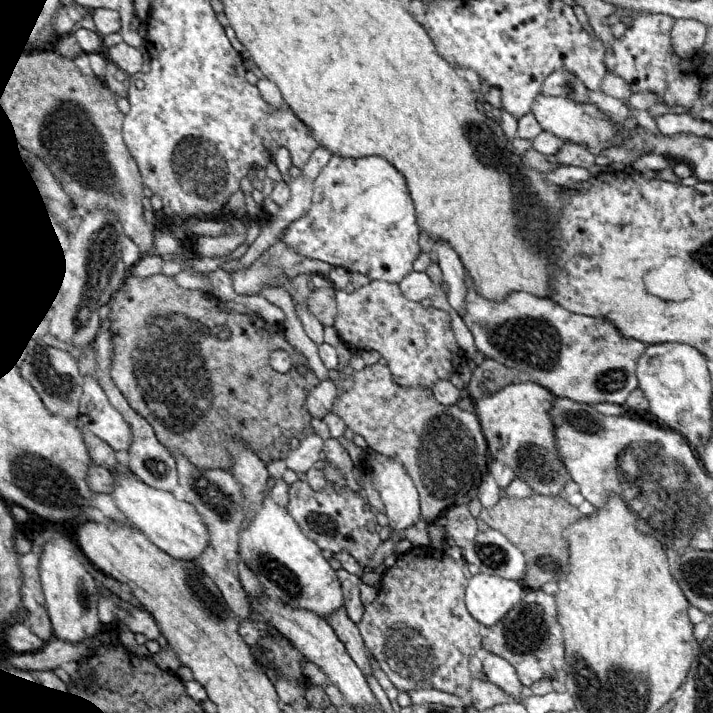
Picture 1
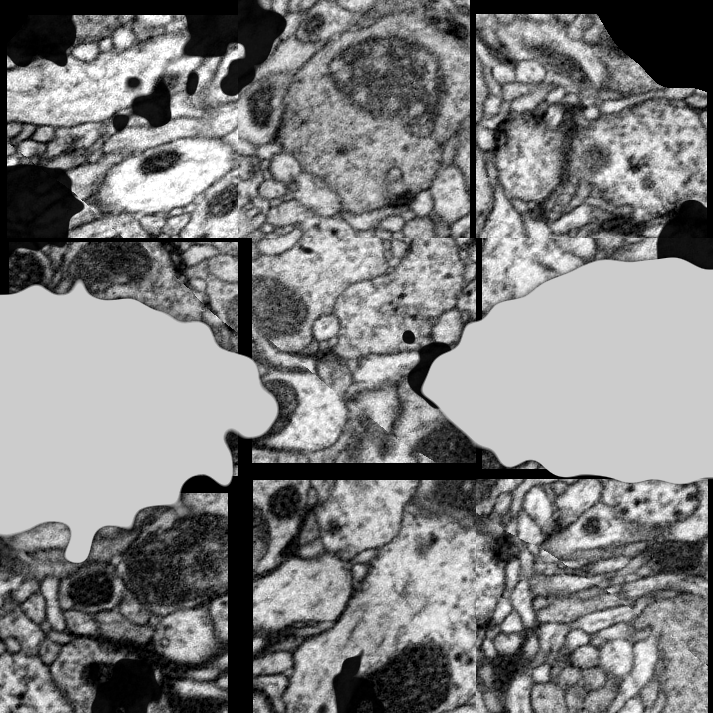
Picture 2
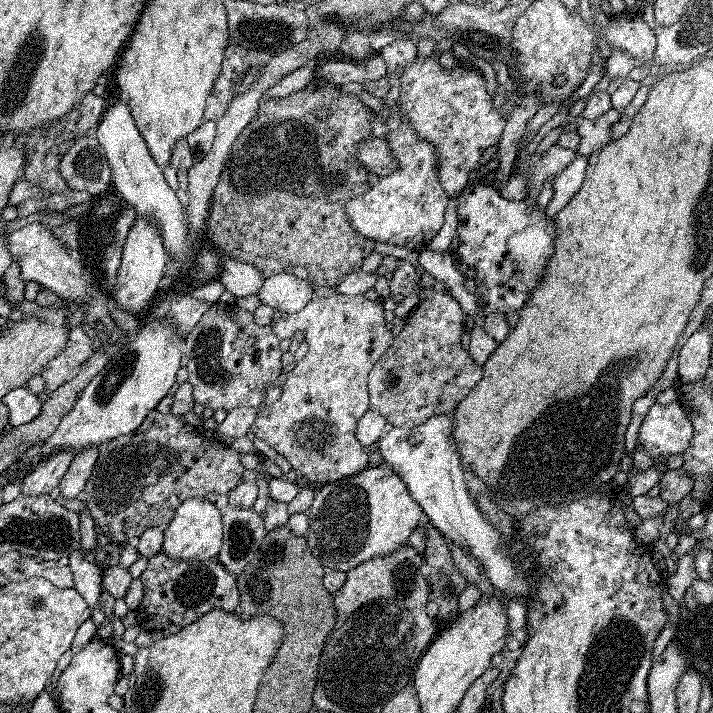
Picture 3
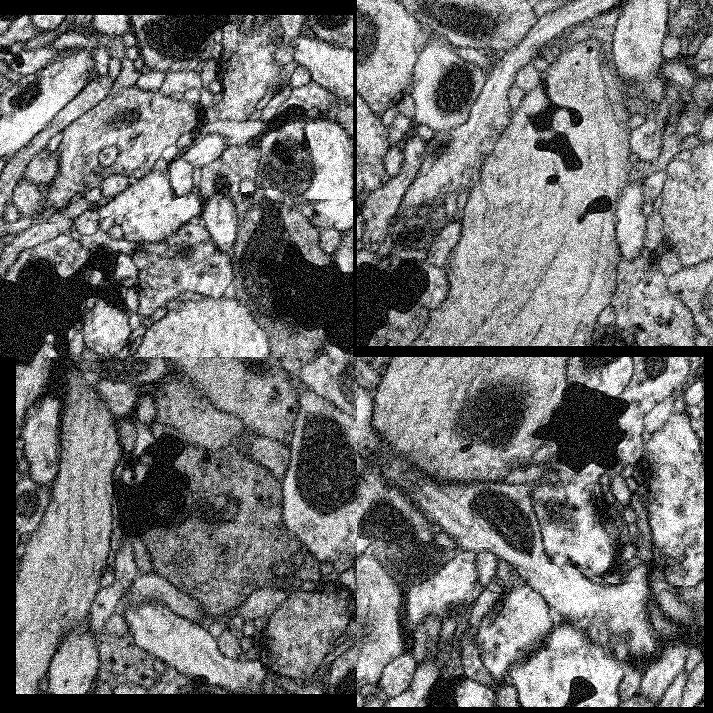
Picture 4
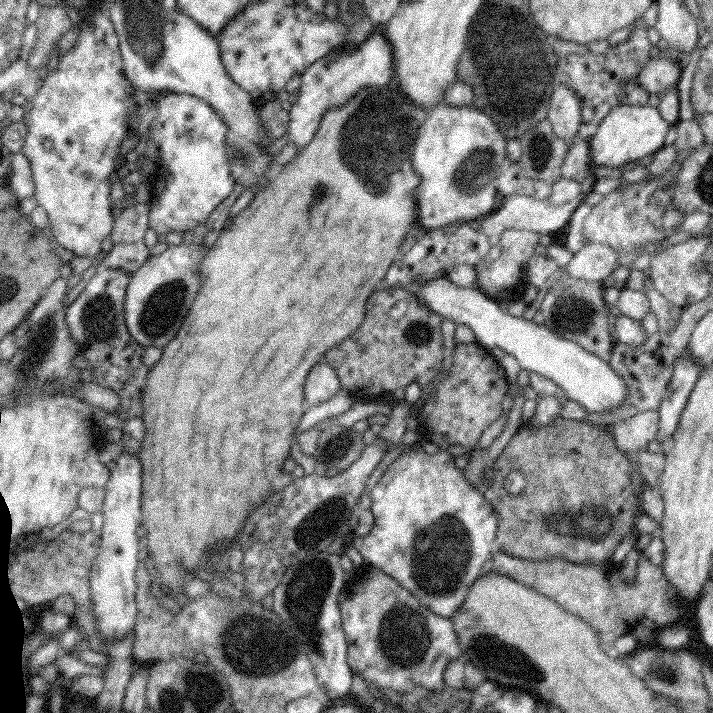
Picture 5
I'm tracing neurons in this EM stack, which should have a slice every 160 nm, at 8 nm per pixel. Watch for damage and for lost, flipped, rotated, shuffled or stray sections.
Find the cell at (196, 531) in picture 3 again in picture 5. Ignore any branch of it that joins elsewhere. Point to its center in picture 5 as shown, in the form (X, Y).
(628, 132)

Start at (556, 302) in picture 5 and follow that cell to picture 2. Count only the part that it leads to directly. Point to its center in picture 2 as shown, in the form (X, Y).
(233, 222)

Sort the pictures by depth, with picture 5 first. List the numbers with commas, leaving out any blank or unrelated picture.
5, 4, 3, 2, 1

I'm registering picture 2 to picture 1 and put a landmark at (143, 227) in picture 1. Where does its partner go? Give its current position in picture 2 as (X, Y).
(547, 92)

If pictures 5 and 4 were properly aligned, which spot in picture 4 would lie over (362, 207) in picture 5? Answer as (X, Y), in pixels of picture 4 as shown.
(392, 474)

